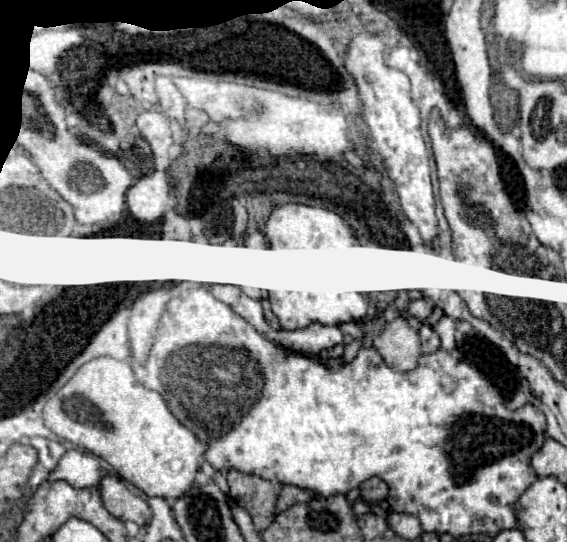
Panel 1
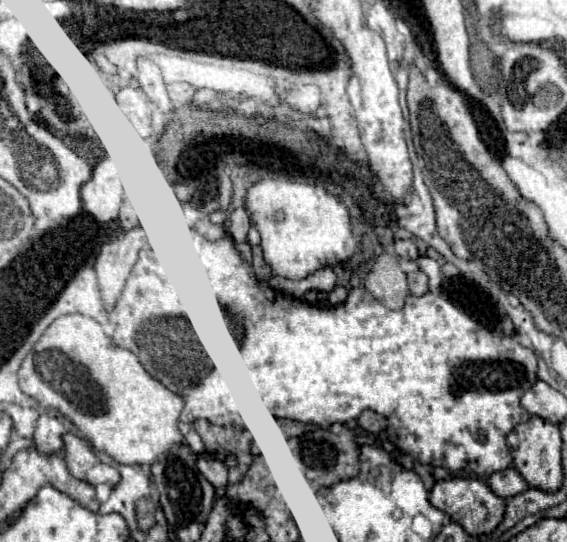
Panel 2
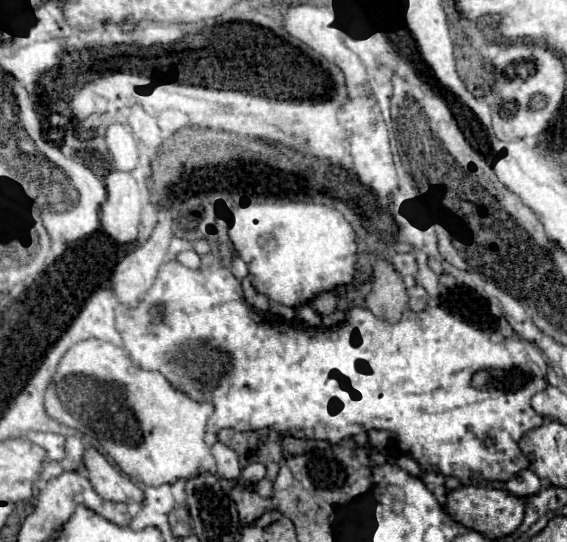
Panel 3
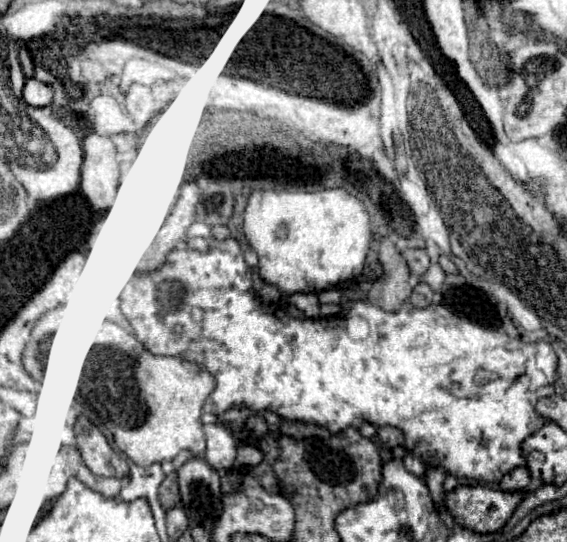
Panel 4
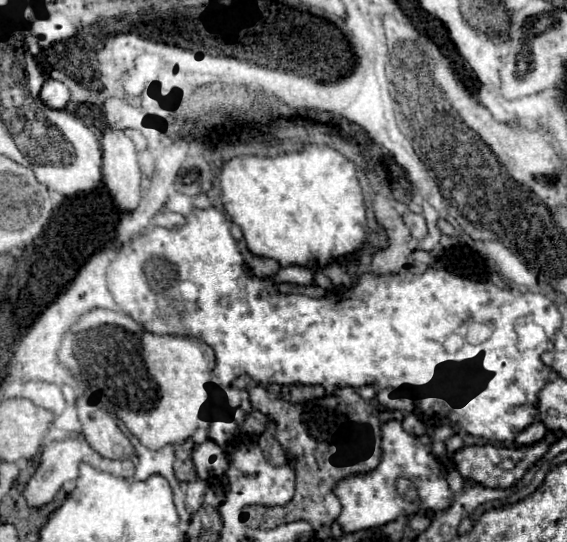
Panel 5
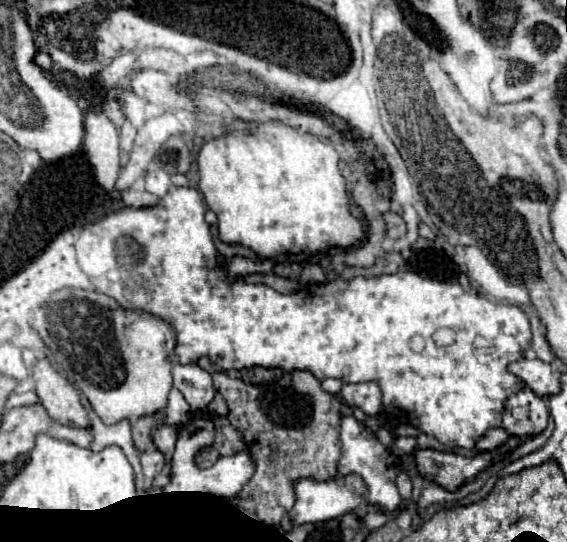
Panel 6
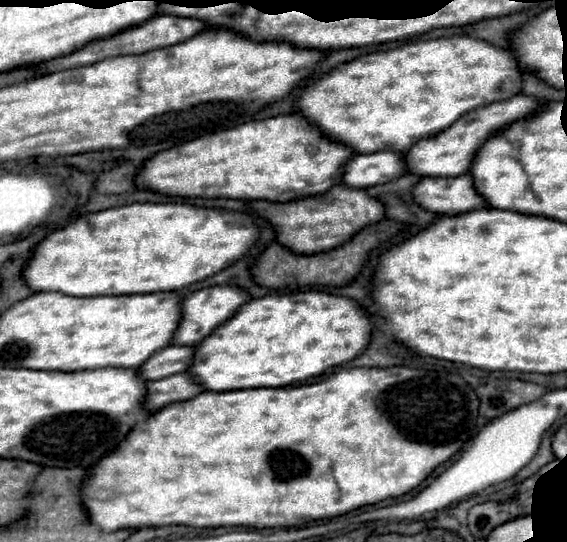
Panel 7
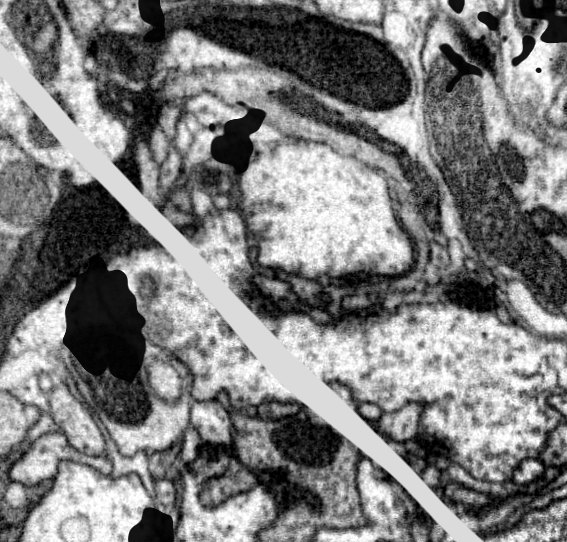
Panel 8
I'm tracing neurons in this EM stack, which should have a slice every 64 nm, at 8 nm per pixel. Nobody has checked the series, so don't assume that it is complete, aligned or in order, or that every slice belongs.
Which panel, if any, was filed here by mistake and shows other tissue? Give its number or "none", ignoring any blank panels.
7

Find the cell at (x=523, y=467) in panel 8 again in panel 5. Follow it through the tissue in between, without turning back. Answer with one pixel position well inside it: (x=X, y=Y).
(x=533, y=434)

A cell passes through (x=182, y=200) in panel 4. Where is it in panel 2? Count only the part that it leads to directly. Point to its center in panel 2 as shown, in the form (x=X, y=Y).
(x=114, y=265)

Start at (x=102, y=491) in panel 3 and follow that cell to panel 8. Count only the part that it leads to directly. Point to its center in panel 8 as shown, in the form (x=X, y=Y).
(x=77, y=423)

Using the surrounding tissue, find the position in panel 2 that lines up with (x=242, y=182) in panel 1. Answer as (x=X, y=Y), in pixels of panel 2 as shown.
(x=226, y=160)

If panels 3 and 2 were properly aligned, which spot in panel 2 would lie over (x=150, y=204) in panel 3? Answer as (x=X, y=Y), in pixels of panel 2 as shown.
(x=166, y=168)

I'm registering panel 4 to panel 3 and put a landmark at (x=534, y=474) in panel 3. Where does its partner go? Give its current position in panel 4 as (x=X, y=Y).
(x=522, y=477)

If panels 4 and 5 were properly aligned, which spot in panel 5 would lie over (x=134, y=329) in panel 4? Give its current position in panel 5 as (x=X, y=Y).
(x=127, y=311)

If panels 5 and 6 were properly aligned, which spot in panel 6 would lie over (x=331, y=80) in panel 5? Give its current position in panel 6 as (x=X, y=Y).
(x=318, y=73)

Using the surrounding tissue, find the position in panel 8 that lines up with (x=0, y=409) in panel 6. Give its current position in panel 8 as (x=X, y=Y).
(x=19, y=437)

